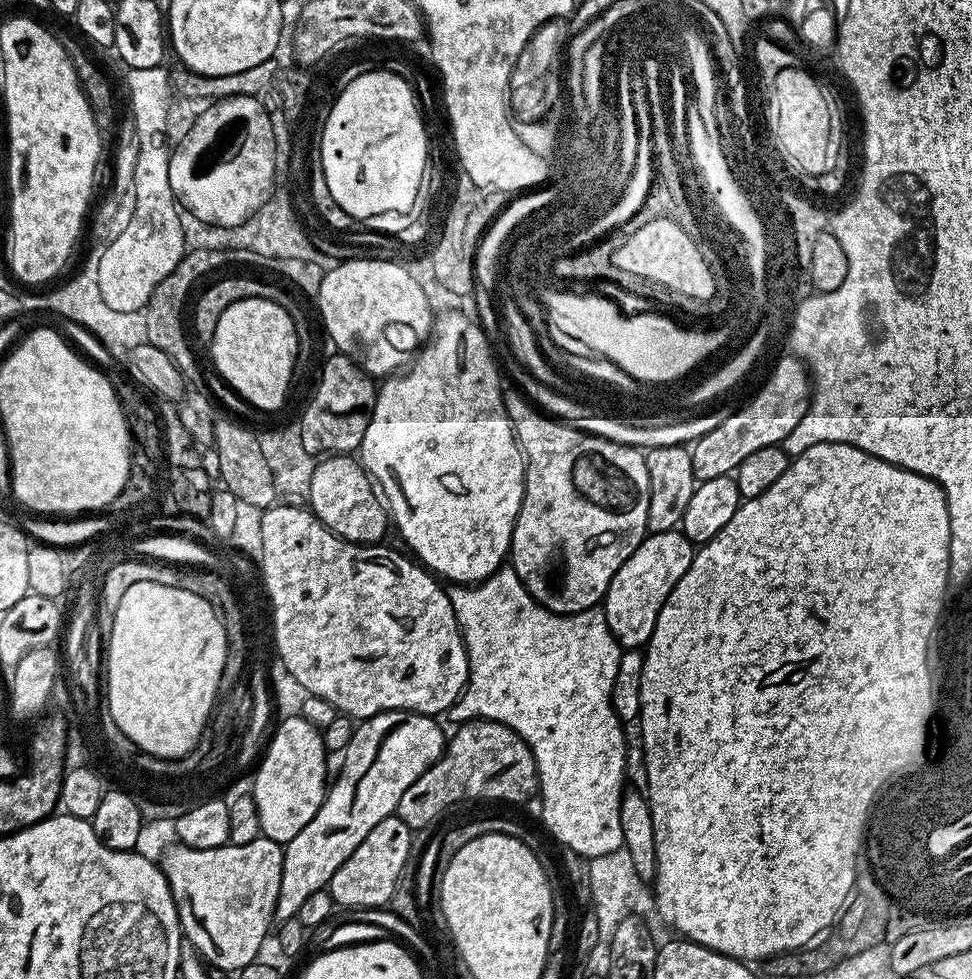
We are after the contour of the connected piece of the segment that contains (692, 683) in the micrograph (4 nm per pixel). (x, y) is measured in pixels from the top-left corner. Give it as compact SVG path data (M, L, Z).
M818 442L810 446L810 450L802 450L802 454L791 457L786 474L782 474L782 478L778 478L778 482L774 482L774 486L770 486L766 494L758 494L758 498L744 500L740 509L734 514L734 518L730 518L730 522L726 522L726 526L722 526L722 530L718 530L718 534L710 538L710 542L695 549L690 570L686 570L686 574L678 578L678 586L670 590L670 598L666 598L654 622L654 634L643 649L642 706L638 727L644 735L644 772L648 775L646 795L650 814L654 818L654 850L658 850L658 870L654 881L656 912L670 927L677 928L680 931L677 933L681 937L720 952L723 956L733 956L735 960L763 962L771 956L811 945L817 937L827 933L835 925L840 913L844 911L848 897L852 894L852 888L856 885L858 871L856 855L859 857L862 852L866 808L873 804L874 790L889 772L893 772L893 769L900 768L901 764L906 764L910 760L916 760L916 756L920 756L920 744L924 744L924 720L928 720L928 672L924 665L924 647L928 644L929 628L932 628L932 621L935 620L936 608L940 608L944 582L944 568L940 566L938 570L938 542L932 540L930 544L930 520L934 530L938 528L938 520L944 520L940 518L944 500L941 500L938 487L939 484L935 480L900 468L896 464L882 462L882 458L874 458L874 454L866 454L866 450L858 450L858 446L850 446L842 442Z

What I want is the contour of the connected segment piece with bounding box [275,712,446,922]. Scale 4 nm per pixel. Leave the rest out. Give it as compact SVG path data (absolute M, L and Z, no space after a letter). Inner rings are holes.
M383 712L356 724L354 738L350 738L350 746L346 746L342 754L344 765L337 776L335 773L318 814L314 814L314 818L310 818L310 822L306 822L306 826L302 826L302 830L298 830L298 834L283 845L282 886L278 886L275 914L277 921L296 918L298 910L302 910L302 902L306 902L310 894L325 891L338 866L342 866L342 862L358 850L362 838L366 838L378 822L393 815L398 802L402 802L402 794L406 794L406 790L410 790L410 786L414 786L414 782L418 782L418 778L422 778L422 774L438 762L446 747L446 732L444 736L440 722L437 717L424 716L421 712Z

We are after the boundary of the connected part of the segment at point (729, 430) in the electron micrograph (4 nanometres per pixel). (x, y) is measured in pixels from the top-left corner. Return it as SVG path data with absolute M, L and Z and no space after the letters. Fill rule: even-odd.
M785 354L773 366L768 381L760 388L760 393L745 408L738 409L733 416L725 415L720 425L715 426L705 436L698 437L691 445L692 465L697 481L732 476L736 468L742 466L745 458L762 450L762 446L783 445L794 426L802 422L811 398L810 373L804 361Z

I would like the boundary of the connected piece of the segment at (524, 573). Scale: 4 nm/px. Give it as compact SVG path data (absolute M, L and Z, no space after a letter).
M519 391L504 393L504 409L512 423L512 429L516 431L516 439L520 441L520 447L524 453L526 467L524 469L524 497L520 513L514 526L512 535L512 547L510 549L510 566L522 578L526 590L536 601L546 610L557 612L563 616L569 616L571 612L581 612L587 608L597 607L603 601L604 595L608 593L610 582L614 574L638 550L638 546L649 535L648 531L648 511L650 510L650 474L646 470L644 452L637 447L626 444L615 444L614 441L604 440L600 436L591 435L579 427L568 422L561 422L548 414L541 414Z

